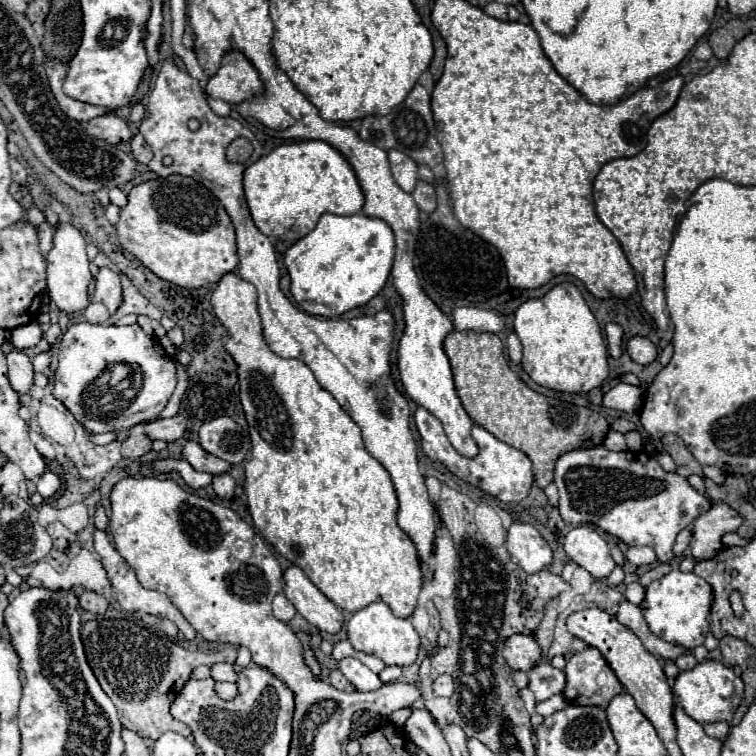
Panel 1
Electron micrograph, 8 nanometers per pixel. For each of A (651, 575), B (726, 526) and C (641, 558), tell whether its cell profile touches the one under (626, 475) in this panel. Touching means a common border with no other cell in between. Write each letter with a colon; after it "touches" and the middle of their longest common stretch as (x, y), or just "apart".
A: touches (665, 563)
B: touches (700, 514)
C: touches (650, 547)

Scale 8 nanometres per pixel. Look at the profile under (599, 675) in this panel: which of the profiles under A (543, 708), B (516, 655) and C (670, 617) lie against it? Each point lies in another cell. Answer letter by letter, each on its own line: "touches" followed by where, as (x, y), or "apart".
A: touches (565, 698)
B: apart
C: apart

